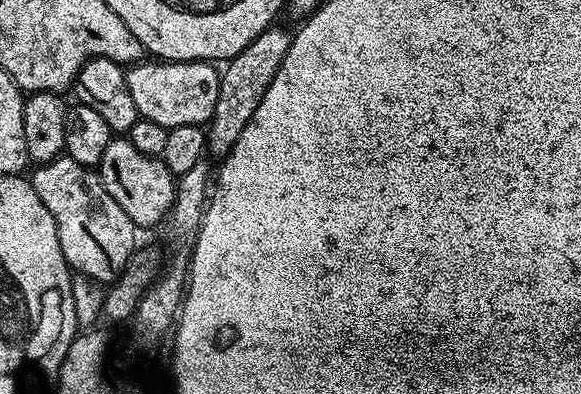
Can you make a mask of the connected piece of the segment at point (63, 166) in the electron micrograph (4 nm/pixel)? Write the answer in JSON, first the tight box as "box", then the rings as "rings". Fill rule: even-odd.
{"box":[29,156,137,286],"rings":[[[58,156],[48,164],[38,165],[34,171],[29,176],[31,185],[57,222],[57,238],[67,267],[103,286],[110,285],[123,273],[123,267],[136,251],[137,225],[113,198],[109,198],[109,190],[105,190],[99,180],[98,171],[81,166],[81,162],[73,162],[71,156]]]}

